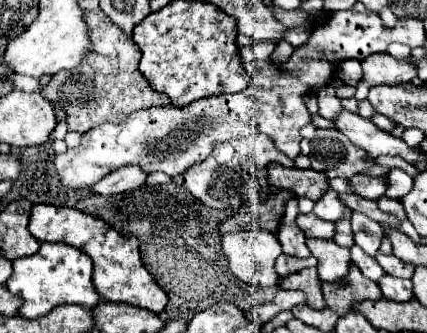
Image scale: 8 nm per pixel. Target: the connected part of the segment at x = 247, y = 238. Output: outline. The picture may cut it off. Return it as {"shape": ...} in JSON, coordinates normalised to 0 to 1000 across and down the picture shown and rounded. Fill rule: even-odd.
{"shape":[[[581,688],[581,694],[557,694],[557,700],[534,700],[520,712],[520,754],[534,772],[534,802],[539,814],[571,850],[585,856],[651,856],[651,826],[642,814],[642,784],[656,772],[660,742],[656,724],[642,700],[614,694],[614,688]]]}

